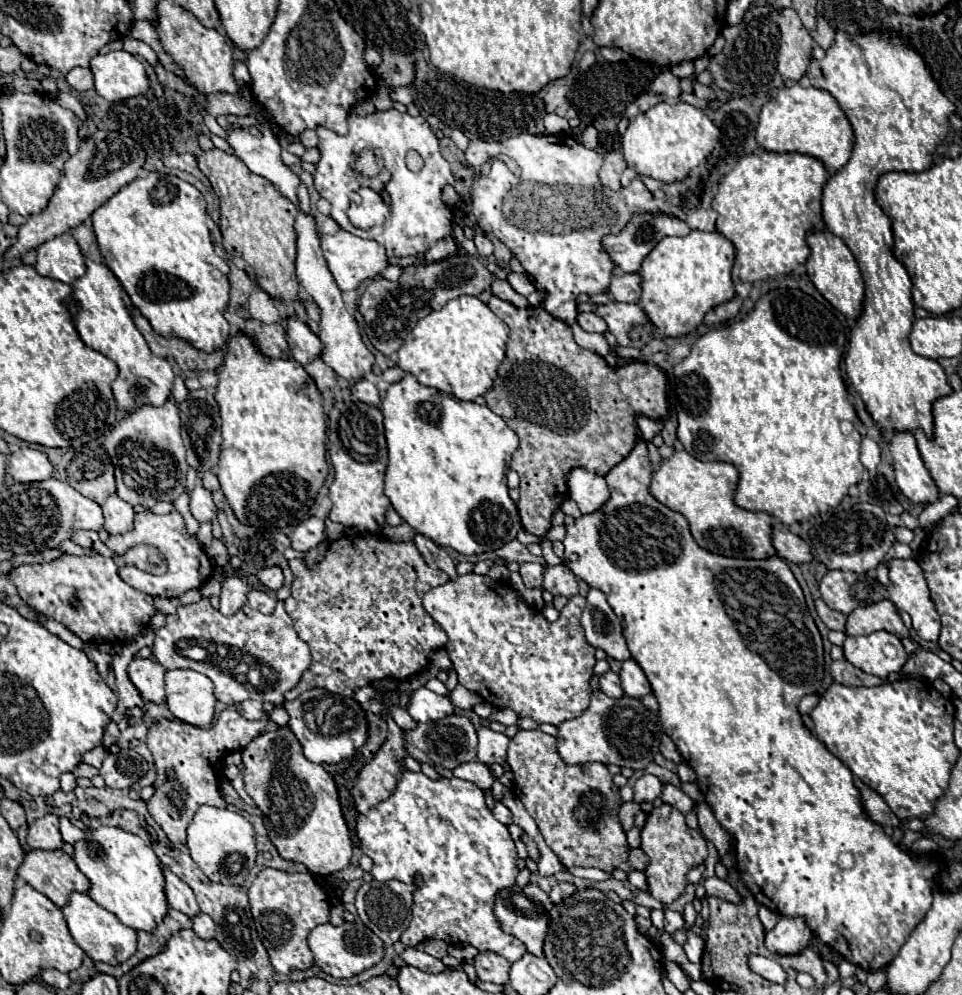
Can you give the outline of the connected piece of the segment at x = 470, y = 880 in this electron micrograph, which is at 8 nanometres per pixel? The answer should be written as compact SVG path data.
M406 769L400 775L394 793L386 801L378 803L364 815L358 815L356 835L360 839L362 853L374 861L370 873L376 881L398 879L414 885L414 877L422 875L424 883L414 891L412 921L400 939L404 945L414 947L428 939L442 939L450 945L472 945L478 953L498 953L510 963L518 961L526 953L524 943L506 935L492 915L496 891L510 887L516 881L518 855L506 825L492 817L480 787L456 777L430 779L420 771L416 773Z

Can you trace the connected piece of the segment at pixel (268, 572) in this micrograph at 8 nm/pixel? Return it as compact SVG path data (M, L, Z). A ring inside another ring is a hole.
M268 567L258 571L256 575L260 579L260 583L272 591L278 591L284 585L284 577L282 577L282 569L280 567Z

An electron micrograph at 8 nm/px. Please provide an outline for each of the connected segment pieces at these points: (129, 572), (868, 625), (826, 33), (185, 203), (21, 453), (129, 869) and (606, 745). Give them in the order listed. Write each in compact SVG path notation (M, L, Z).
M146 509L144 513L138 513L134 517L132 531L128 531L124 535L110 537L106 541L106 547L112 549L114 553L124 553L126 549L130 549L132 545L138 545L138 543L148 543L148 545L158 547L158 551L162 551L166 557L168 571L163 575L152 575L133 566L124 566L119 570L119 575L133 588L152 597L157 597L154 595L158 595L158 597L180 597L190 589L198 589L212 573L212 563L206 557L206 553L198 547L198 543L194 539L188 539L184 535L184 519L178 511L172 511L168 515L156 515L156 513Z
M878 601L868 607L854 609L846 617L846 635L870 635L874 631L888 631L900 639L908 637L908 629L904 627L892 601Z
M818 15L818 25L816 25L816 31L812 33L812 37L816 39L816 43L822 47L822 49L830 49L834 45L834 29L828 25L828 21Z
M152 171L146 177L128 183L108 203L96 209L92 213L92 223L104 261L130 295L134 307L138 307L138 311L150 321L156 333L186 339L206 353L212 353L228 341L230 325L224 319L230 293L228 265L214 253L210 231L206 227L206 199L194 185Z
M20 447L8 457L8 473L18 483L34 483L52 477L52 465L48 457L32 447Z
M100 825L74 843L74 861L90 879L88 895L136 931L152 931L168 911L164 901L164 875L156 853L138 837L120 827Z
M594 691L590 697L588 709L570 721L558 725L556 733L556 751L560 759L568 765L600 761L604 765L618 765L630 769L646 769L654 755L658 753L662 737L662 725L656 715L652 715L642 701L632 697L612 699L602 691Z

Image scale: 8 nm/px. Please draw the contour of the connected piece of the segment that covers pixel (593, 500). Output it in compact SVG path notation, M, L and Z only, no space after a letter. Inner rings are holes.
M574 467L568 473L568 493L582 513L592 513L608 499L608 485L604 477L582 467Z

